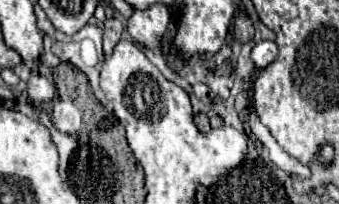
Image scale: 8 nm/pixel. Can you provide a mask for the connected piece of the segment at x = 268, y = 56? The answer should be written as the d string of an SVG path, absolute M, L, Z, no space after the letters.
M264 40L252 48L250 56L258 68L266 68L268 64L272 64L278 58L278 46L276 46L276 42Z

